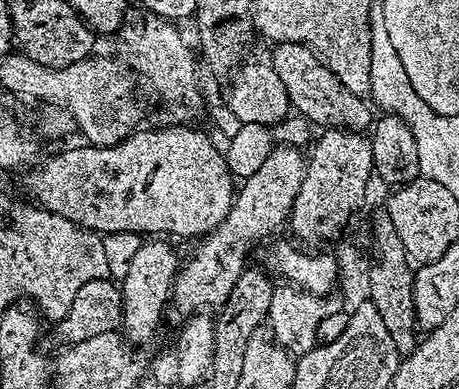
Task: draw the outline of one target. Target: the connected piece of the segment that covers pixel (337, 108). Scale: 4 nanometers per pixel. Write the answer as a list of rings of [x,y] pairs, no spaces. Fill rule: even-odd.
[[[280,43],[274,50],[270,66],[281,77],[291,107],[299,110],[296,112],[308,124],[317,125],[319,129],[342,128],[356,133],[366,132],[366,127],[368,130],[372,126],[373,114],[368,100],[362,95],[349,93],[349,89],[341,85],[339,78],[308,47],[301,43]]]

